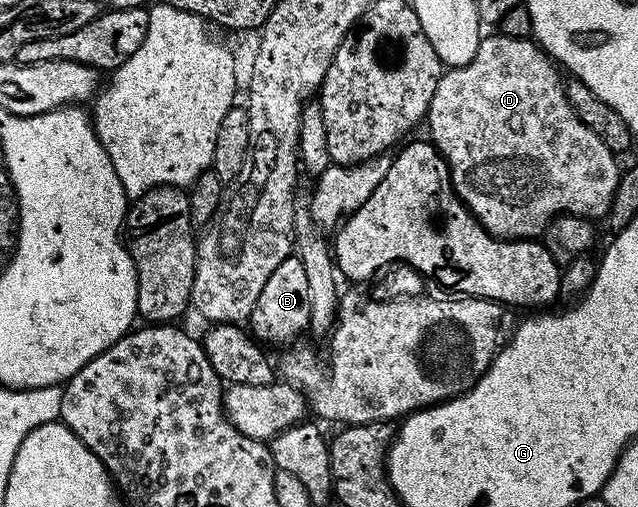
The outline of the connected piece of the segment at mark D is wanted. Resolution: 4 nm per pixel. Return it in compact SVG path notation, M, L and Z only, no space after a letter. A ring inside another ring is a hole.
M499 33L485 34L478 45L478 53L474 53L472 60L461 67L453 67L445 70L438 81L438 89L434 89L434 97L430 101L430 109L426 120L426 128L430 134L430 142L434 144L440 156L448 162L448 172L452 178L452 187L456 195L468 206L472 216L481 223L491 235L497 239L536 239L543 236L548 223L557 215L583 215L584 218L593 221L607 216L610 209L610 201L614 197L614 189L618 189L618 181L622 170L621 164L616 164L617 156L570 109L570 101L564 92L565 80L560 79L561 72L557 64L548 58L540 44L532 39L519 39L518 37L506 37Z

